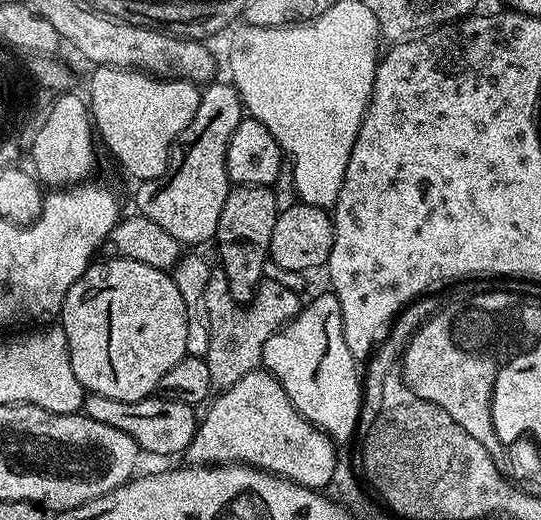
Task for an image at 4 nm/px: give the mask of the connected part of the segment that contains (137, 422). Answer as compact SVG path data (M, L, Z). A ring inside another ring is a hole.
M89 394L84 397L83 412L84 415L95 418L95 422L103 422L107 426L115 426L115 430L123 430L123 434L131 434L138 449L142 453L150 452L153 456L184 453L191 438L197 433L199 423L198 413L193 413L196 412L194 405L164 400L156 394L139 402L119 402L115 398Z

